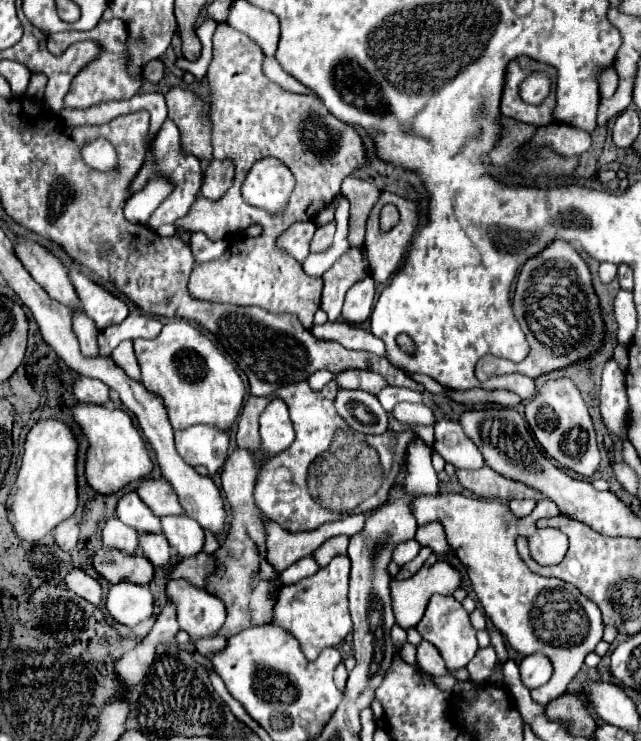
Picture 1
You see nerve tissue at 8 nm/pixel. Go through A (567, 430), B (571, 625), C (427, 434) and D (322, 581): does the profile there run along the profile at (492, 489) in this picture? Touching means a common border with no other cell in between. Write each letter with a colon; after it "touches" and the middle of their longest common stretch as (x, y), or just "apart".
A: apart
B: touches (488, 498)
C: apart
D: apart

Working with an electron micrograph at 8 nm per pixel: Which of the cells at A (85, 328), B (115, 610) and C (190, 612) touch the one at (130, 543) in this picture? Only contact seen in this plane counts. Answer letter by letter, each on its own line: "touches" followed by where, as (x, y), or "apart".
A: apart
B: apart
C: apart

